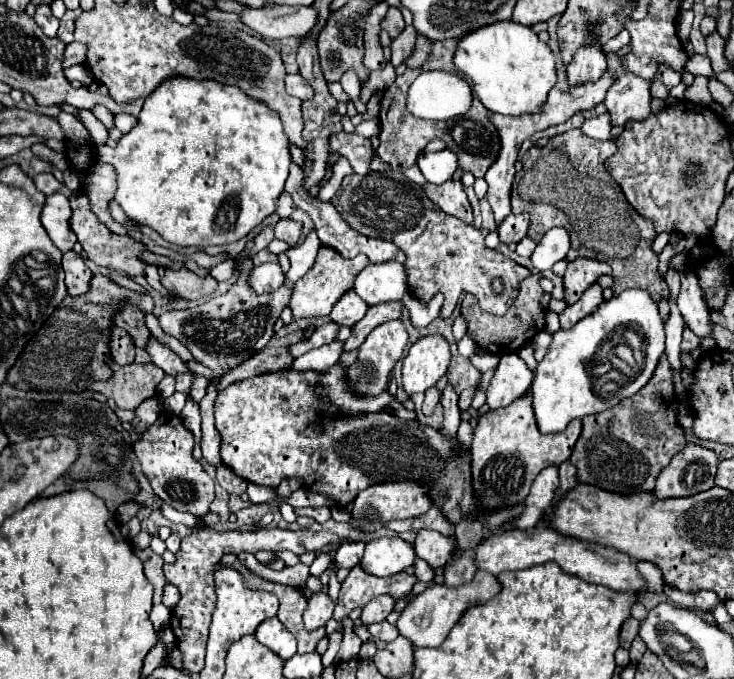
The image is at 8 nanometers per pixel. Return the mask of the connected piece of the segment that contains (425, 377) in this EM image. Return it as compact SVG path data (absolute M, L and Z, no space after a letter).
M433 334L417 340L409 348L409 354L403 358L403 390L409 396L425 392L447 372L449 360L451 352L443 336Z

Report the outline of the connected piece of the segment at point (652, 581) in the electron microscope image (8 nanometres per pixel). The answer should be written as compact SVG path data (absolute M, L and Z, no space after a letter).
M637 562L637 570L647 580L651 592L661 592L663 578L661 578L661 570L655 564L651 564L651 562Z

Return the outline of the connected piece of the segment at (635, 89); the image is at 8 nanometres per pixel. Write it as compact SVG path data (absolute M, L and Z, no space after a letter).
M619 74L617 82L609 88L609 94L605 96L603 104L607 106L607 112L611 116L611 126L623 126L631 120L645 120L651 114L651 96L649 96L649 84L643 78L637 78L635 74Z

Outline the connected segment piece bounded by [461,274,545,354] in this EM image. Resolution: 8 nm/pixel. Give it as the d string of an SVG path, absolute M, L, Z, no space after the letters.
M529 274L525 280L519 284L519 292L511 308L503 316L493 316L487 314L479 308L477 298L473 294L465 294L461 302L461 314L469 322L469 336L489 354L499 354L499 352L515 352L527 342L531 342L543 328L545 328L545 308L541 308L539 298L543 296L543 288L539 286L539 274Z

